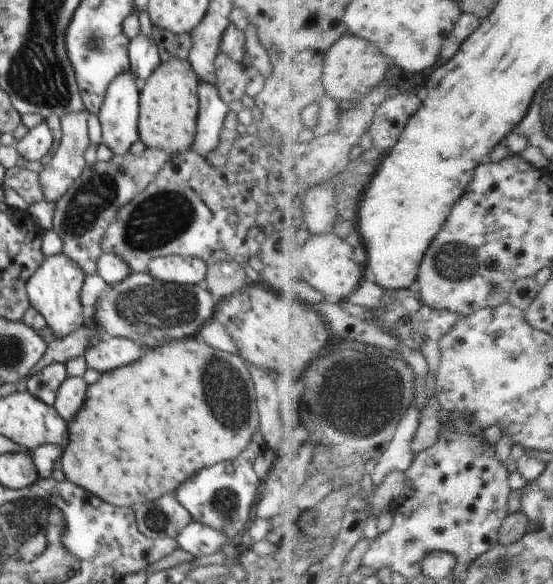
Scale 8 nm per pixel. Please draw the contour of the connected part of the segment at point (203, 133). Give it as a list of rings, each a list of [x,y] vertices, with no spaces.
[[[199,81],[198,101],[196,135],[191,150],[205,158],[209,151],[224,143],[221,128],[229,108],[219,96],[216,85],[207,81]]]

